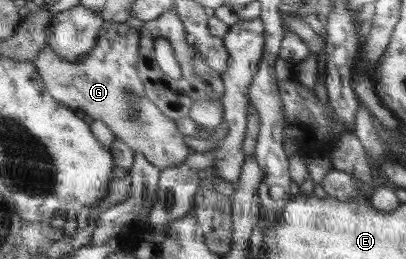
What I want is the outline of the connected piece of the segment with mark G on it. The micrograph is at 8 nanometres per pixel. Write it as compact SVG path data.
M110 22L104 27L95 46L77 64L63 63L57 59L51 50L52 46L45 44L38 58L38 67L43 78L47 92L60 102L61 105L71 109L82 109L95 120L102 120L114 134L115 140L121 139L131 150L143 153L143 156L159 170L171 168L181 164L188 156L191 148L185 143L184 135L177 129L175 121L165 116L145 94L143 81L135 69L139 58L138 42L139 29L133 29L124 23Z

